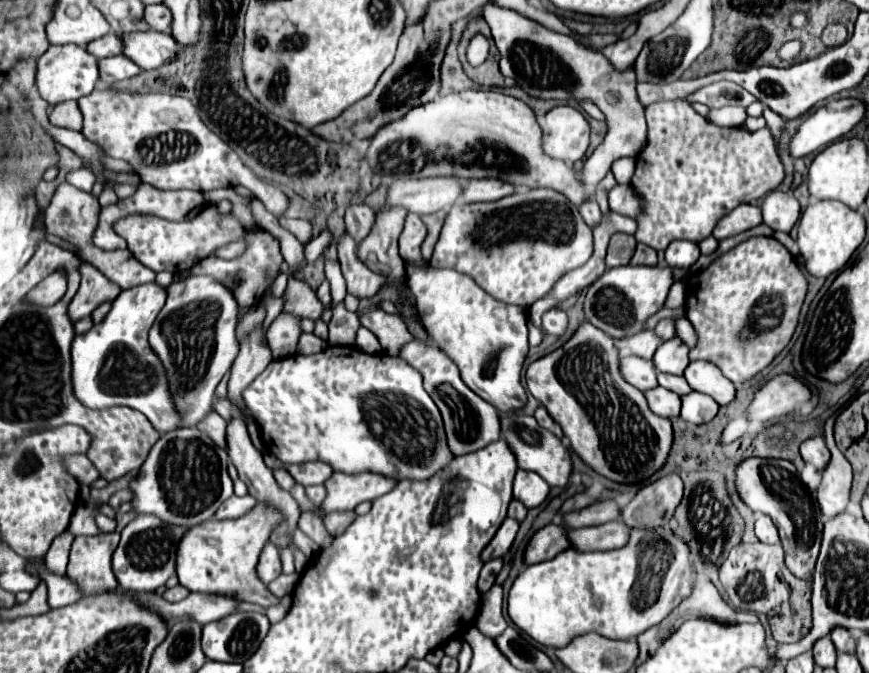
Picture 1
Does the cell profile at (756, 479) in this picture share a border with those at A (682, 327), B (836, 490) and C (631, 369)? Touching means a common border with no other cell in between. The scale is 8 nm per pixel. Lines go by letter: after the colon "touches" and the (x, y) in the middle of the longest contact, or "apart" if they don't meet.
A: apart
B: touches (819, 506)
C: apart

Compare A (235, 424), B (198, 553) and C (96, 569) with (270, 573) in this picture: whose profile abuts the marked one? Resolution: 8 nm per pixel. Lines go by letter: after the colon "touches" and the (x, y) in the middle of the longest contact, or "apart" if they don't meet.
A: touches (275, 545)
B: touches (257, 565)
C: apart

